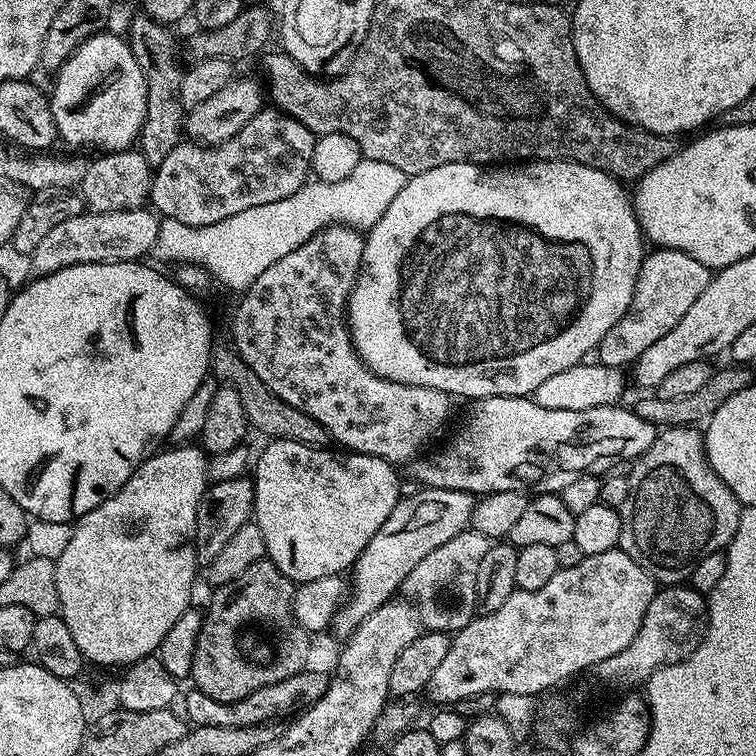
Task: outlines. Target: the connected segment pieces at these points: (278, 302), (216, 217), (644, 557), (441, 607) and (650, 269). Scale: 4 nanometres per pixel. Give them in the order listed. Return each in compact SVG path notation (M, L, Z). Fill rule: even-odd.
M332 224L324 228L321 232L316 232L314 238L310 238L297 250L292 250L286 257L280 258L278 262L268 266L259 276L262 277L258 288L262 290L264 296L264 379L263 384L271 390L278 398L282 398L287 405L294 406L295 409L302 410L303 413L314 418L325 430L333 441L337 440L349 452L361 452L367 456L380 456L384 460L389 460L394 466L407 465L425 451L424 448L440 432L440 427L448 420L448 415L452 412L453 397L442 390L434 390L430 386L410 386L402 382L387 380L368 368L366 362L356 353L356 348L352 345L352 338L346 323L346 309L348 307L348 296L352 292L352 287L356 284L356 279L360 273L360 263L362 262L362 250L364 249L364 236L357 229L349 228L347 224Z
M265 107L234 138L226 138L221 144L181 142L166 154L166 159L155 165L152 178L150 204L163 219L182 222L186 226L210 226L230 218L230 214L242 214L254 206L266 206L266 202L278 202L290 198L309 179L312 171L311 154L314 152L317 135L302 122L290 118L275 107Z
M696 426L657 431L654 442L636 457L631 468L632 472L627 473L628 505L620 512L623 550L634 558L634 562L638 562L638 566L642 566L642 570L652 575L653 581L664 586L679 585L691 577L694 566L698 566L706 554L727 549L738 530L742 511L740 500L730 486L714 474L708 455L704 453L704 437Z
M462 531L450 538L450 542L442 542L438 550L430 550L430 554L426 554L426 558L422 558L410 574L406 574L403 595L407 603L416 609L420 623L427 631L455 634L477 615L474 586L478 579L478 565L482 563L489 543L482 534Z
M656 248L649 251L640 261L634 294L626 314L622 314L622 318L618 318L602 338L600 363L621 370L635 365L648 347L654 346L658 338L670 334L670 330L682 322L686 310L698 302L698 294L710 286L713 275L713 269L698 262L698 258L690 258L690 254L682 254L682 250Z

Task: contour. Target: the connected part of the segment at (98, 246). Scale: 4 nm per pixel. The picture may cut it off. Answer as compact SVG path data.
M147 207L113 212L85 210L66 222L58 222L38 246L30 253L33 273L45 276L74 264L109 264L123 260L143 261L149 255L158 238L161 217Z

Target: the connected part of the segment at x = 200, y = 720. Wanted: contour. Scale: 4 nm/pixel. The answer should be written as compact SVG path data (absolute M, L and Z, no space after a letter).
M305 670L290 678L282 678L282 682L274 682L270 686L262 686L262 690L254 690L254 694L246 694L246 698L238 698L238 702L218 702L199 690L183 693L183 715L192 726L258 726L279 721L279 716L291 717L305 708L309 708L322 694L326 694L329 677L320 672Z

